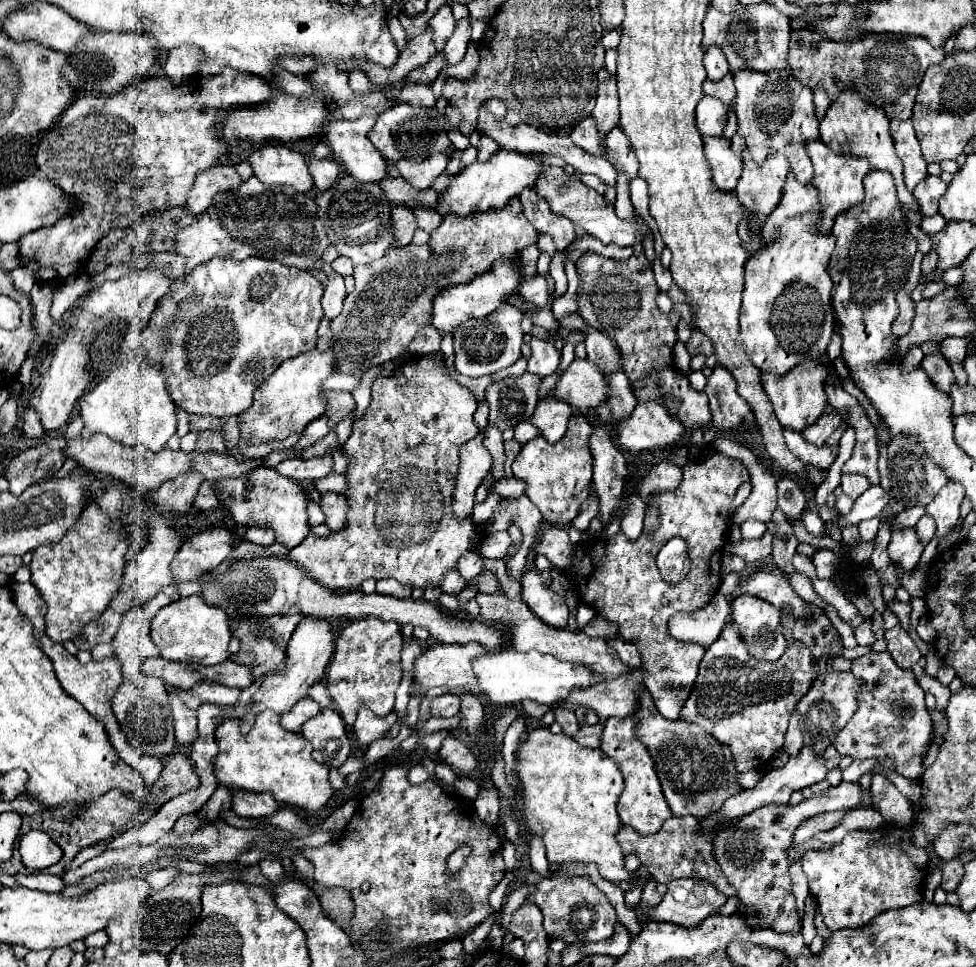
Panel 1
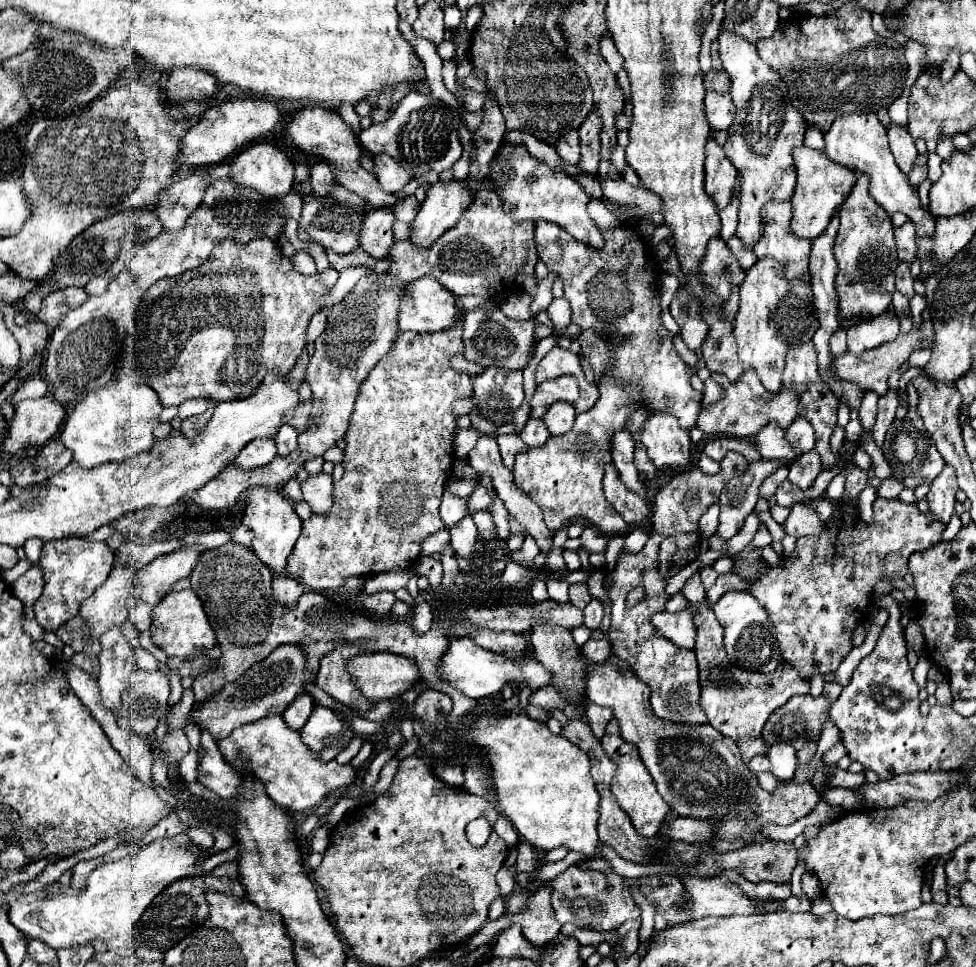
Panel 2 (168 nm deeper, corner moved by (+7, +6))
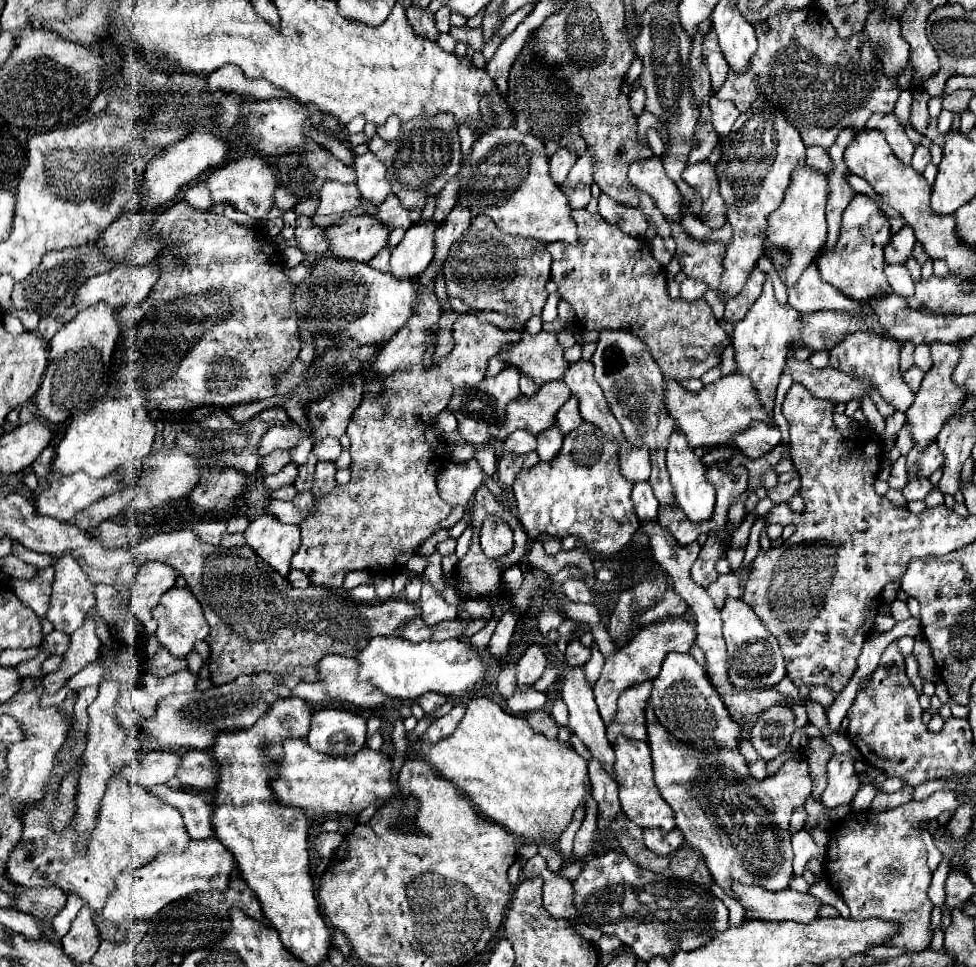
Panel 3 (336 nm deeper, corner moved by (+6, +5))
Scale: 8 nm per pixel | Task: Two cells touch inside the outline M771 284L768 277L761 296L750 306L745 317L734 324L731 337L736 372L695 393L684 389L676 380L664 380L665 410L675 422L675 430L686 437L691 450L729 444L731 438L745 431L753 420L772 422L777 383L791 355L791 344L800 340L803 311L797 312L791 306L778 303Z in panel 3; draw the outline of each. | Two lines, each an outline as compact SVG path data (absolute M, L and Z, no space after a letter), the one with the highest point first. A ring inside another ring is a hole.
M768 277L761 296L750 306L749 312L741 321L736 321L732 334L733 349L735 349L736 373L740 373L750 380L756 391L759 402L766 409L769 416L773 415L777 383L785 368L786 360L791 355L792 346L796 340L800 340L802 327L801 314L788 305L777 302L773 292L773 285Z
M736 372L695 393L684 389L676 380L665 379L664 404L670 420L675 422L675 430L683 433L691 450L697 447L708 450L729 444L731 438L745 431L753 420L772 422L772 416L762 407L750 380Z

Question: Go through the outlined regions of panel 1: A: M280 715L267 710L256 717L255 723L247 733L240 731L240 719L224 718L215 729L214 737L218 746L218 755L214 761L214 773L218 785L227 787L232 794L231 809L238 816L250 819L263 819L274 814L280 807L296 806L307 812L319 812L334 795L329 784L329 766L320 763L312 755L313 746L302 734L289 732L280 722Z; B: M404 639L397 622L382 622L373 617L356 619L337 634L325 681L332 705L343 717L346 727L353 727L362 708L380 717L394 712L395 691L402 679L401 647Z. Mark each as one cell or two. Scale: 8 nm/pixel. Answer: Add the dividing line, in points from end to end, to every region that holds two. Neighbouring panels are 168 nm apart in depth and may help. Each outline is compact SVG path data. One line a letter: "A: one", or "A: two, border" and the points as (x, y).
A: two, border (230, 789), (240, 788), (250, 791), (267, 791), (280, 806)
B: one

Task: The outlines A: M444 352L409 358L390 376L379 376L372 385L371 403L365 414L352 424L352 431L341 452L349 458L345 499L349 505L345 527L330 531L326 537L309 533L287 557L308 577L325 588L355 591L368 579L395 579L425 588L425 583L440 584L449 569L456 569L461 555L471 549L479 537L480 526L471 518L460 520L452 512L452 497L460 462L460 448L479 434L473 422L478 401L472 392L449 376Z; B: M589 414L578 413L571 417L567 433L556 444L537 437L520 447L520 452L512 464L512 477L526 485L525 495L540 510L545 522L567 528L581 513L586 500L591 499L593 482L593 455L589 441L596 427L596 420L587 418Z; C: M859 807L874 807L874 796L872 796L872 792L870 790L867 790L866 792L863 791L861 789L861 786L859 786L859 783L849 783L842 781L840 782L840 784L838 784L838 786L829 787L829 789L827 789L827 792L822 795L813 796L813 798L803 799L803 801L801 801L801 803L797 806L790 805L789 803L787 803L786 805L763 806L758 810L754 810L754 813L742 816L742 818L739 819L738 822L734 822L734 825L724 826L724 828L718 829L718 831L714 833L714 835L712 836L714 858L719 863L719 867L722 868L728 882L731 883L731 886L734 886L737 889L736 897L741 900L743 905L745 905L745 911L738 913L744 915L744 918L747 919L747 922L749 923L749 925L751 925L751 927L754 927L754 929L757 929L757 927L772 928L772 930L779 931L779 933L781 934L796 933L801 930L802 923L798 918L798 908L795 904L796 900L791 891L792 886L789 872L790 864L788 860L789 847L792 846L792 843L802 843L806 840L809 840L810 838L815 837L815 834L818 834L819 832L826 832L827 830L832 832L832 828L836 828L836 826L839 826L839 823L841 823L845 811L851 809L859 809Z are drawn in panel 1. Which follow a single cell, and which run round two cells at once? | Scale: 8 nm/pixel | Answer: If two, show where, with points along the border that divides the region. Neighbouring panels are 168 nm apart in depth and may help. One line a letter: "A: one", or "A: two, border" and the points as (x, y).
A: one
B: one
C: two, border (844, 811), (830, 810), (807, 817), (794, 830), (792, 835), (793, 842)

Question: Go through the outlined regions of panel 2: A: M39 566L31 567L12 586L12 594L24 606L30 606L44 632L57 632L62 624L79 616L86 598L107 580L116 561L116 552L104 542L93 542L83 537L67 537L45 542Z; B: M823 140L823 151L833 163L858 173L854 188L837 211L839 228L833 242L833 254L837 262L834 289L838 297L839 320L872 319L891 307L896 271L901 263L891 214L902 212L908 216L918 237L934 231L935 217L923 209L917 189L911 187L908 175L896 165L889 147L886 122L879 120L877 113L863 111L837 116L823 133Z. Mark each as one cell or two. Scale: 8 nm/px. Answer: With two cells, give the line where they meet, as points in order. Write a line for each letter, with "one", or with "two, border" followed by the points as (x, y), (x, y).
A: two, border (39, 566), (44, 583), (41, 593), (32, 606)
B: two, border (858, 174), (862, 172), (868, 177), (869, 194), (890, 215)

